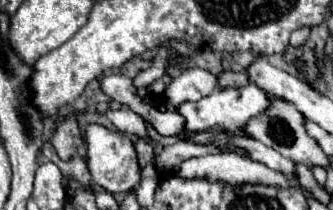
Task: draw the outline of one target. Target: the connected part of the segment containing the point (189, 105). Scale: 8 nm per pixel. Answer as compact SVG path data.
M249 84L249 86L237 88L237 90L235 88L217 88L217 92L211 92L209 96L201 98L199 102L185 102L179 108L179 114L185 116L189 130L221 128L221 130L227 130L227 132L237 132L239 128L243 128L247 124L249 118L257 116L265 108L269 108L267 94L259 86Z

